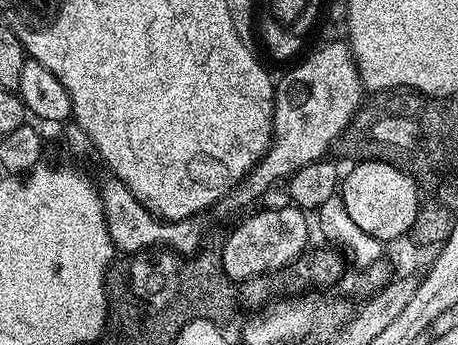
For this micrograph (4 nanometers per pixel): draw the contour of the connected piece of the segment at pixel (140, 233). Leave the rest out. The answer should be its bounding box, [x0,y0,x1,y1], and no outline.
[98,176,208,256]

